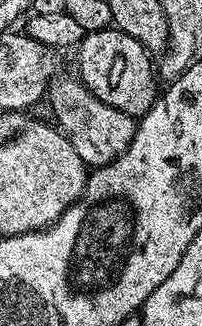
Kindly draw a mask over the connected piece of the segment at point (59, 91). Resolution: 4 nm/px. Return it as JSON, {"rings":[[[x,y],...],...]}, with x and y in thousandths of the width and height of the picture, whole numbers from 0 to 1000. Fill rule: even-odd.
{"rings":[[[391,239],[257,242],[233,270],[228,316],[233,310],[257,325],[252,362],[272,387],[317,405],[347,445],[366,445],[366,469],[406,482],[421,512],[515,512],[569,494],[604,469],[624,469],[624,457],[644,457],[644,433],[663,433],[663,408],[683,387],[678,368],[604,347],[604,334],[564,334],[485,310],[485,298],[450,291]]]}

